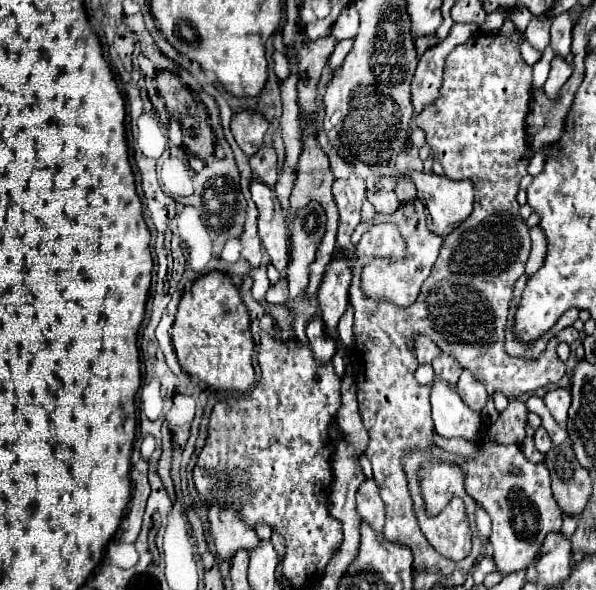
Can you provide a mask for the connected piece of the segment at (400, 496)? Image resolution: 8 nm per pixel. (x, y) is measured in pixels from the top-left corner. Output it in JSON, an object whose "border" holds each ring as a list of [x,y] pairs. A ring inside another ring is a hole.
{"border":[[[476,32],[472,34],[472,40],[468,44],[462,44],[456,48],[444,66],[444,84],[440,90],[440,100],[432,104],[432,108],[426,108],[420,116],[416,116],[416,124],[424,128],[426,142],[436,152],[436,160],[444,166],[444,172],[448,178],[454,180],[470,180],[476,190],[474,198],[474,212],[468,220],[464,220],[448,238],[444,238],[444,244],[440,248],[440,256],[432,268],[432,274],[426,278],[418,300],[408,306],[400,308],[396,304],[374,300],[366,296],[361,288],[361,272],[366,264],[370,264],[378,254],[384,254],[388,260],[401,260],[406,256],[406,246],[402,234],[398,232],[396,224],[374,224],[370,232],[366,232],[356,246],[356,259],[351,260],[345,252],[338,250],[338,254],[344,256],[352,272],[350,283],[350,302],[354,300],[354,352],[356,352],[356,384],[358,384],[358,402],[360,402],[360,414],[364,420],[364,428],[370,434],[368,450],[364,452],[374,468],[374,480],[380,486],[382,500],[386,504],[386,526],[384,536],[390,542],[400,542],[408,546],[414,552],[414,570],[416,572],[444,572],[452,574],[454,570],[470,570],[476,562],[482,540],[476,532],[475,501],[469,497],[465,499],[465,508],[472,530],[472,552],[468,558],[460,562],[452,562],[444,556],[440,556],[426,540],[426,536],[420,532],[412,508],[412,498],[408,494],[406,474],[402,470],[400,458],[410,448],[424,448],[432,444],[432,416],[430,416],[430,385],[422,385],[416,382],[414,372],[418,368],[416,356],[412,352],[412,336],[416,332],[430,336],[440,350],[448,352],[450,356],[456,356],[456,360],[474,372],[478,380],[486,386],[490,394],[502,392],[508,398],[520,396],[524,392],[532,392],[536,388],[556,384],[564,372],[566,366],[560,362],[556,354],[556,346],[560,342],[572,344],[580,338],[576,328],[566,328],[562,334],[558,334],[554,340],[548,342],[548,350],[542,354],[540,360],[530,362],[522,358],[510,358],[504,352],[504,334],[506,334],[506,316],[512,300],[514,282],[524,274],[524,264],[530,254],[530,232],[524,220],[518,218],[520,204],[516,202],[516,194],[520,188],[522,176],[526,176],[526,166],[530,160],[530,146],[528,146],[528,134],[526,134],[526,116],[530,112],[530,96],[532,96],[532,68],[522,60],[520,46],[516,38],[506,38],[502,34],[484,34]]]}

